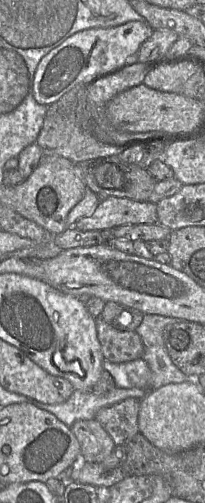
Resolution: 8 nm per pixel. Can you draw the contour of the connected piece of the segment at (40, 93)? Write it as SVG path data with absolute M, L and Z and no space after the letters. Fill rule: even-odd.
M129 21L116 27L91 28L73 34L40 60L34 75L34 99L41 105L50 106L72 89L85 87L96 78L119 70L129 64L129 59L136 55L152 33L153 29L145 21Z

